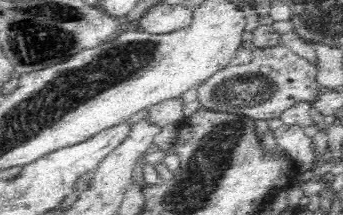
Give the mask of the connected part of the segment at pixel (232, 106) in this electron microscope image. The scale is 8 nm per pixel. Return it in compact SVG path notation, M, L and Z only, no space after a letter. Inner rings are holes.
M283 46L259 47L251 53L252 60L247 65L231 65L220 69L199 87L197 99L201 106L211 106L213 109L231 110L238 114L245 114L252 119L269 119L279 117L280 111L291 105L292 101L315 99L319 96L316 81L316 66L305 58L295 54L290 48Z

